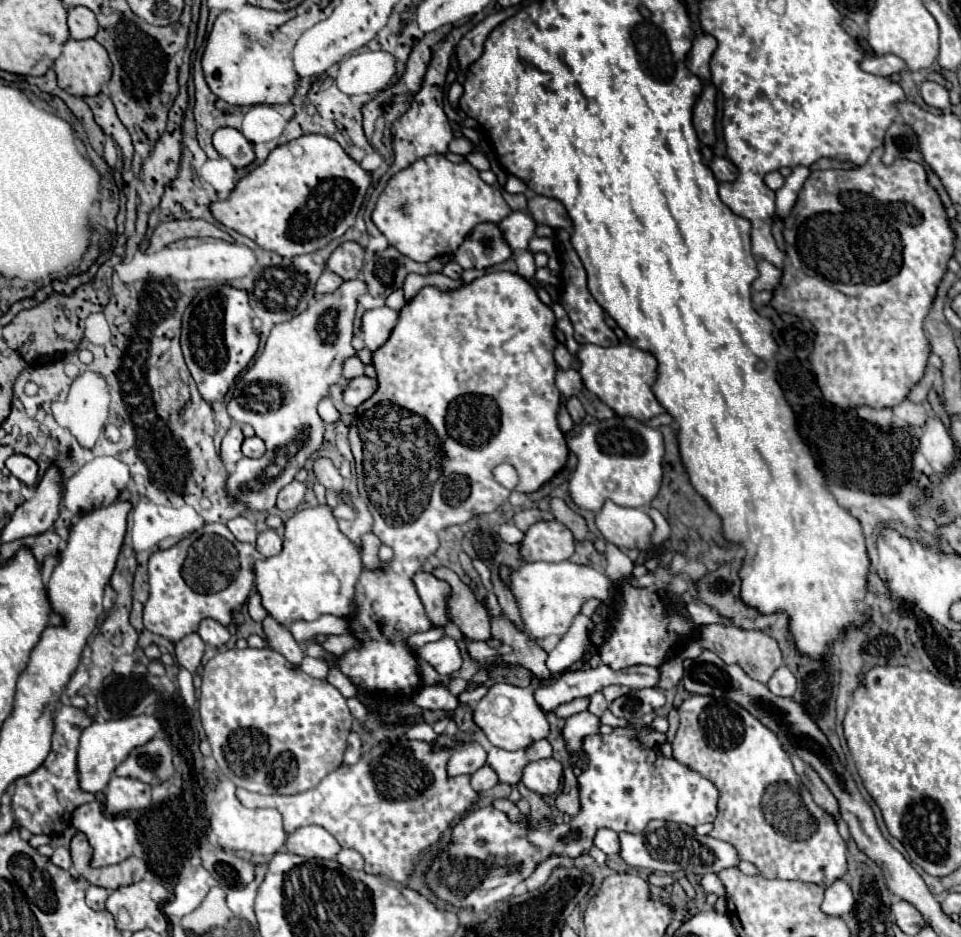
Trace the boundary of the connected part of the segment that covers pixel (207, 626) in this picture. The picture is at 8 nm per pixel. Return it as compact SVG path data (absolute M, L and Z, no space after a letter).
M203 619L201 625L199 625L199 631L201 639L207 643L207 645L213 645L213 647L221 647L229 641L229 629L221 623L217 623L215 619Z

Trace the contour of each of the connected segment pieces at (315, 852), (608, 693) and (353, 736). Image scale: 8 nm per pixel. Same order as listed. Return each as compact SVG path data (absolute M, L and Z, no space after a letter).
M309 825L293 831L287 837L285 847L289 853L301 857L317 857L317 859L333 859L341 849L337 839L317 825Z
M609 685L609 687L603 687L601 693L605 695L607 703L613 703L613 699L617 699L617 697L621 697L621 695L627 695L629 689L623 687L623 685Z
M351 731L349 739L347 739L347 751L345 751L343 763L345 765L353 765L353 763L357 763L359 755L361 755L361 735L355 733L355 731Z

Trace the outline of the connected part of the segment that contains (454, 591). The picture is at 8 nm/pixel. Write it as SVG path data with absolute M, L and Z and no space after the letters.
M437 567L433 575L445 583L449 583L451 593L447 599L447 615L461 629L461 633L469 639L487 641L491 637L491 625L487 609L477 603L471 587L463 583L451 569Z

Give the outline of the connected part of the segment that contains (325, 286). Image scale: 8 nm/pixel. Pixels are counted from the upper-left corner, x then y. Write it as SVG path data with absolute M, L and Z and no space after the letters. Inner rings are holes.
M323 271L323 275L321 275L319 281L317 281L315 291L321 293L321 295L327 295L327 293L337 291L337 287L341 287L341 283L343 283L343 279L341 279L339 275L335 275L335 273L331 273L331 271Z

